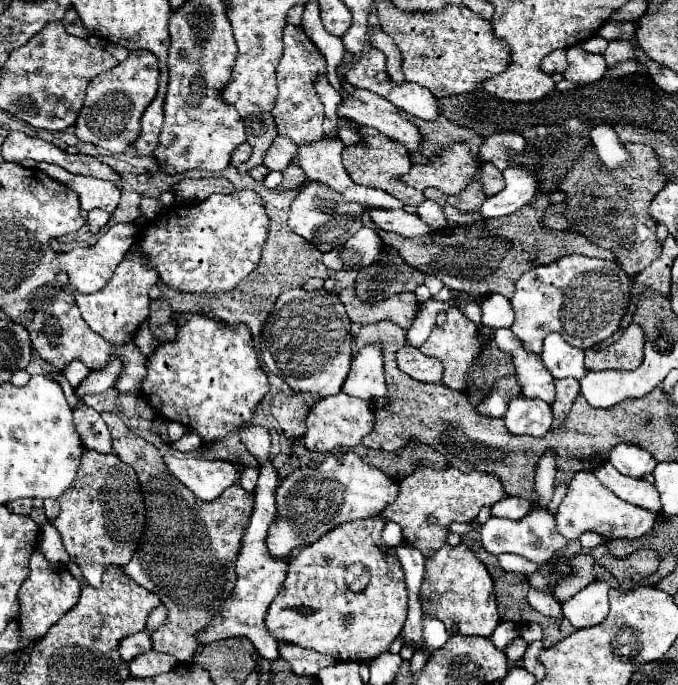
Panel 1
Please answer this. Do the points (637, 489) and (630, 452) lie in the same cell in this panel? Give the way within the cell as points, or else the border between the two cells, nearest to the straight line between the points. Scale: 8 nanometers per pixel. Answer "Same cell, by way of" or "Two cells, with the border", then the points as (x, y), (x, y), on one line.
Two cells, with the border (609, 461), (610, 464), (614, 466), (616, 470), (619, 470), (622, 474), (625, 474), (626, 476), (639, 477), (641, 479), (644, 479)

